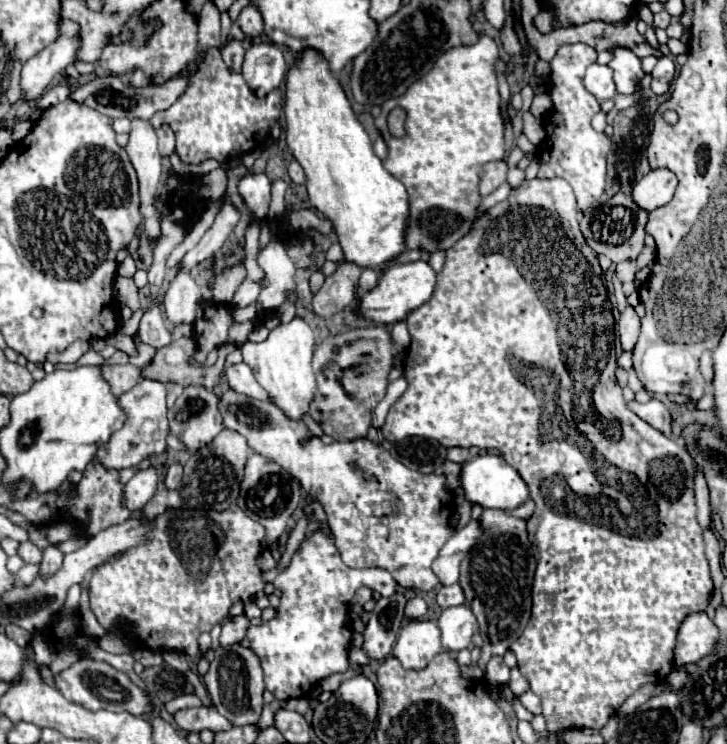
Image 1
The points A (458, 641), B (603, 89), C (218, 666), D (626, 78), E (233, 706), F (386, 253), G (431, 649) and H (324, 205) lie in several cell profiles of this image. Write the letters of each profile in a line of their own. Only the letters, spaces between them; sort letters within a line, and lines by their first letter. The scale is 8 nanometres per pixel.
A
B
C E
D
F H
G

